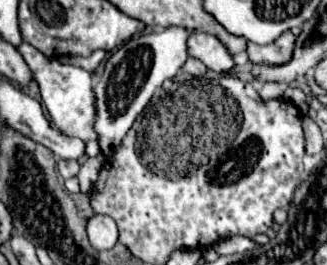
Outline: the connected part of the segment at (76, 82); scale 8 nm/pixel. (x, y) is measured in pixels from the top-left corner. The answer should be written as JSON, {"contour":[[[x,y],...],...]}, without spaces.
{"contour":[[[21,43],[19,53],[35,73],[35,81],[39,83],[43,103],[51,115],[53,127],[63,131],[69,137],[79,137],[83,141],[97,141],[97,133],[93,129],[97,111],[95,111],[95,91],[91,89],[91,75],[85,69],[73,67],[73,65],[61,65],[57,59],[49,59],[43,53],[39,53],[29,43]]]}

